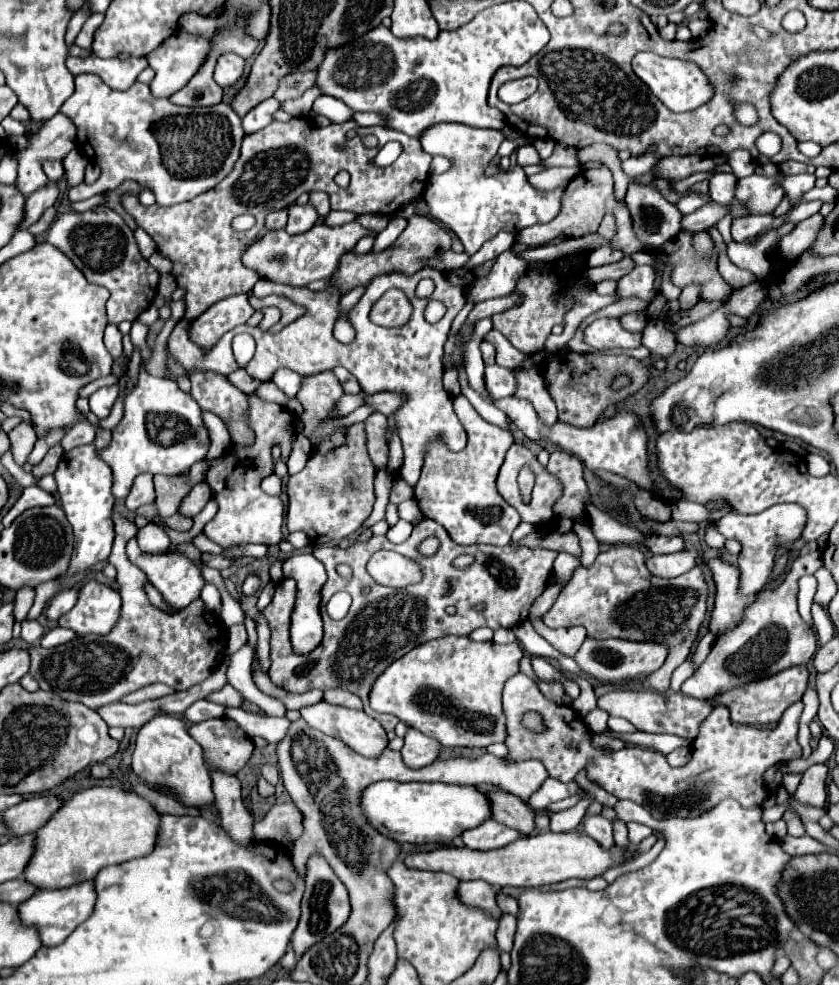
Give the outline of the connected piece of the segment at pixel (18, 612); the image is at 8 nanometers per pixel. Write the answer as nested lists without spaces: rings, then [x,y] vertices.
[[[31,587],[17,589],[17,593],[15,593],[15,609],[13,609],[15,621],[25,621],[31,605],[33,605],[33,589]]]

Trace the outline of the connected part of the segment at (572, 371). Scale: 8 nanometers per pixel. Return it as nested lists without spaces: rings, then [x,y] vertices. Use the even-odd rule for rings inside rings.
[[[559,351],[547,359],[547,363],[541,365],[541,375],[545,381],[545,387],[551,395],[551,399],[557,403],[559,409],[559,419],[575,425],[575,427],[591,427],[595,421],[601,417],[601,413],[609,407],[615,405],[629,395],[637,393],[651,377],[649,365],[643,361],[637,361],[627,355],[603,355],[603,353],[593,353],[593,355],[581,355],[573,351]],[[615,373],[629,373],[631,375],[631,385],[623,391],[611,391],[611,379]]]

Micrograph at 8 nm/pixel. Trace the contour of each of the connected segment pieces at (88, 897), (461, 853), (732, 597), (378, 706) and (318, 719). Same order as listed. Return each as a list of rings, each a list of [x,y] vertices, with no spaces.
[[[83,881],[83,883],[77,883],[67,889],[39,891],[39,893],[35,893],[35,897],[21,903],[17,907],[17,913],[19,913],[21,925],[37,927],[41,943],[45,947],[51,947],[51,945],[59,945],[61,941],[65,941],[73,933],[73,929],[91,915],[93,905],[95,905],[93,881]]]
[[[543,831],[535,837],[521,837],[505,847],[493,849],[493,851],[473,851],[469,847],[439,847],[435,851],[423,851],[423,853],[409,853],[405,857],[405,865],[409,869],[425,869],[425,871],[443,871],[459,881],[471,881],[481,879],[487,881],[493,887],[527,887],[535,889],[541,885],[553,885],[565,879],[591,879],[599,877],[603,871],[613,867],[615,863],[627,859],[627,853],[623,853],[619,847],[613,847],[611,851],[605,851],[595,843],[591,837],[585,837],[583,833],[553,833]]]
[[[711,559],[709,567],[713,571],[713,579],[717,585],[715,609],[711,613],[711,633],[721,635],[723,629],[731,629],[743,615],[743,609],[753,603],[755,595],[741,597],[737,593],[739,587],[739,569],[729,565],[725,559]]]
[[[443,637],[427,641],[387,667],[371,689],[371,709],[377,713],[393,713],[405,725],[419,729],[427,737],[435,737],[443,747],[487,747],[489,743],[503,743],[505,715],[501,709],[503,683],[519,673],[519,659],[523,657],[521,645],[477,643],[469,637]]]
[[[321,701],[317,705],[303,707],[301,717],[313,729],[319,729],[319,731],[327,733],[329,737],[335,737],[335,739],[343,741],[345,745],[349,745],[355,753],[359,753],[363,757],[379,757],[379,753],[383,753],[383,749],[387,747],[387,735],[385,735],[383,727],[379,725],[379,721],[365,715],[365,711],[355,711],[355,709],[347,709],[347,707],[335,707],[335,705],[327,705],[325,701]]]

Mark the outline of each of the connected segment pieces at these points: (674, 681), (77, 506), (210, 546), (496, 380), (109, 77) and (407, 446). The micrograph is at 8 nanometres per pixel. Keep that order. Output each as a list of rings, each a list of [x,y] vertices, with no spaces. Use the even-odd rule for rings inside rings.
[[[691,653],[691,655],[685,659],[685,663],[681,663],[681,665],[675,669],[675,673],[673,673],[673,677],[671,677],[671,691],[679,691],[681,683],[693,675],[693,671],[695,671],[695,661],[693,661],[693,657],[695,657],[695,655]]]
[[[79,445],[71,451],[65,451],[61,457],[61,463],[55,471],[55,483],[57,483],[57,495],[61,501],[61,509],[67,515],[67,521],[73,525],[75,533],[75,547],[73,557],[67,575],[79,573],[95,565],[97,561],[105,561],[111,553],[115,529],[111,521],[113,513],[113,473],[111,467],[97,455],[95,445]]]
[[[199,533],[195,539],[193,539],[193,543],[197,545],[197,541],[199,541],[199,549],[203,551],[203,553],[221,553],[223,549],[219,547],[219,545],[215,545],[215,543],[211,543],[211,539],[205,535],[205,533]]]
[[[499,365],[485,367],[485,389],[491,399],[503,399],[513,395],[515,391],[515,377],[511,369]]]
[[[95,55],[87,59],[79,57],[67,57],[67,69],[71,69],[73,75],[89,73],[93,71],[99,75],[111,89],[127,89],[137,81],[137,75],[147,67],[145,57],[129,57],[129,59],[99,59]]]
[[[421,269],[419,273],[415,273],[411,277],[383,275],[367,287],[365,295],[349,311],[349,321],[353,323],[353,327],[357,331],[357,337],[355,337],[353,343],[343,345],[333,337],[333,323],[335,323],[335,317],[337,317],[339,297],[329,295],[327,291],[309,291],[309,289],[291,287],[291,285],[283,285],[283,283],[273,283],[269,279],[261,279],[253,287],[255,297],[267,297],[267,295],[287,297],[295,305],[305,307],[305,315],[301,315],[299,319],[295,319],[287,327],[283,327],[279,333],[271,333],[271,335],[259,331],[257,327],[239,325],[239,327],[231,329],[229,333],[225,333],[209,353],[203,353],[195,343],[189,341],[189,325],[191,323],[189,321],[179,321],[173,329],[173,333],[169,335],[169,351],[187,371],[207,369],[207,371],[215,371],[215,373],[221,373],[221,375],[229,375],[229,373],[239,369],[239,365],[235,363],[235,357],[231,353],[233,335],[249,333],[257,341],[257,351],[255,351],[255,367],[253,367],[253,359],[251,359],[249,365],[245,367],[245,371],[257,381],[269,381],[279,367],[289,367],[293,371],[297,371],[299,375],[309,375],[309,373],[329,371],[329,369],[341,365],[359,381],[363,393],[383,393],[383,391],[403,393],[405,395],[403,405],[393,415],[387,417],[387,441],[391,441],[391,437],[395,433],[399,435],[401,445],[403,445],[403,455],[405,455],[403,465],[399,469],[399,477],[403,481],[407,481],[407,485],[415,487],[417,479],[419,479],[421,465],[423,465],[423,447],[431,437],[443,435],[447,439],[447,445],[449,445],[451,451],[461,451],[467,443],[467,435],[465,435],[465,431],[463,431],[463,427],[461,427],[461,423],[459,423],[459,419],[453,411],[451,397],[443,389],[443,383],[441,383],[441,377],[443,377],[443,361],[441,361],[443,359],[443,345],[447,341],[453,319],[457,317],[457,313],[465,305],[463,293],[465,293],[465,289],[449,285],[443,279],[443,273],[437,271],[437,269]],[[423,277],[433,279],[435,291],[433,291],[431,297],[435,297],[435,301],[441,301],[447,307],[445,317],[437,323],[427,323],[425,317],[423,317],[423,311],[425,311],[427,303],[433,301],[433,299],[417,299],[415,297],[415,287],[417,287],[419,279],[423,279]],[[393,287],[405,291],[407,299],[411,301],[411,305],[413,305],[411,319],[401,327],[379,327],[379,325],[371,323],[369,311],[379,301],[379,297]]]

